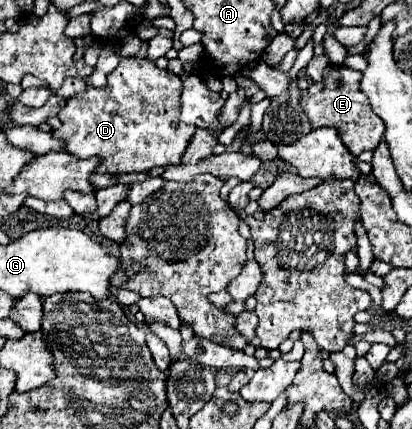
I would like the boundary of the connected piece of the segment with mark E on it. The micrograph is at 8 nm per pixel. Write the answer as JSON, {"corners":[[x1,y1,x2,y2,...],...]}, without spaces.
{"corners":[[333,65,325,69,323,83,325,83,325,89,321,93,301,97,301,107,305,109,313,129,315,127,337,127,341,133,341,141,345,141,345,147,353,155,359,155,361,151,373,151,384,138,385,124,371,111,369,99,359,89,361,73,345,65,339,65,339,67]]}

